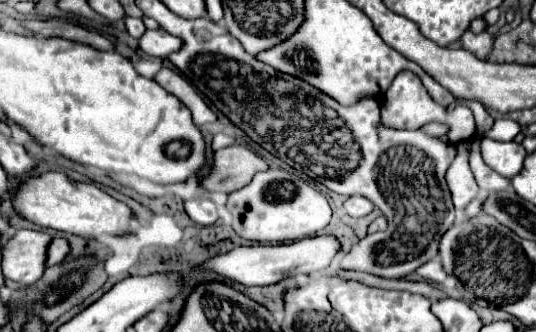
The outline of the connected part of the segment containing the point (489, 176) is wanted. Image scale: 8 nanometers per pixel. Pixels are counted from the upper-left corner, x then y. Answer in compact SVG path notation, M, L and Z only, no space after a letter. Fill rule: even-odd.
M475 140L469 148L469 166L473 170L473 176L479 184L481 190L487 190L487 192L495 192L495 190L503 190L509 186L509 180L499 176L495 170L491 170L485 160L481 158L481 148L479 148L479 140Z

